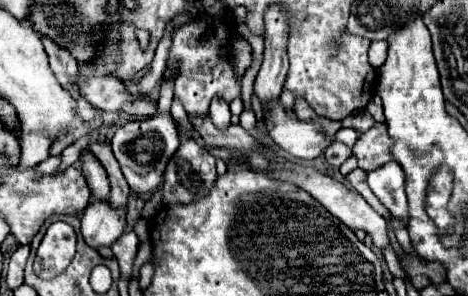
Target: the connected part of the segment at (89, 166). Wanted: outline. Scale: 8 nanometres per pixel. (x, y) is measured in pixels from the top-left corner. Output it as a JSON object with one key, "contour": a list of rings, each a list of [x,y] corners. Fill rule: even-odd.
{"contour":[[[83,152],[81,154],[83,160],[83,176],[87,180],[87,186],[93,194],[95,200],[109,200],[109,180],[107,180],[107,172],[101,166],[101,162],[91,154],[91,152]]]}

